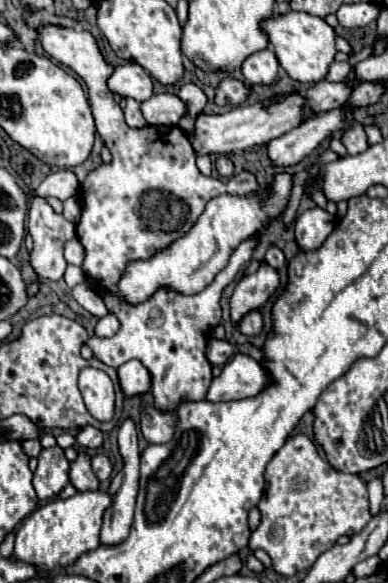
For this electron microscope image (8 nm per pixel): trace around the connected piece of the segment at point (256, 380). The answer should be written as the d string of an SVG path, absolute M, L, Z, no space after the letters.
M235 354L231 362L225 364L219 378L213 378L207 392L207 400L241 400L263 392L271 384L271 374L257 360Z

